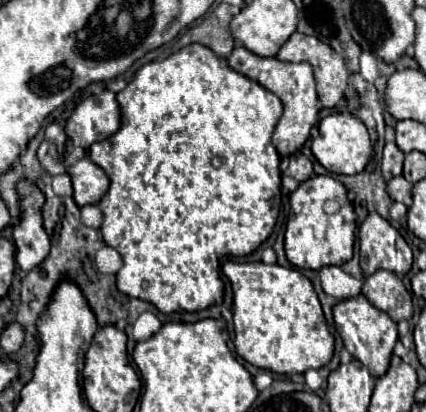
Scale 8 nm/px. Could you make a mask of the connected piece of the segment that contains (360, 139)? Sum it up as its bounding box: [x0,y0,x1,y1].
[311,114,371,174]

